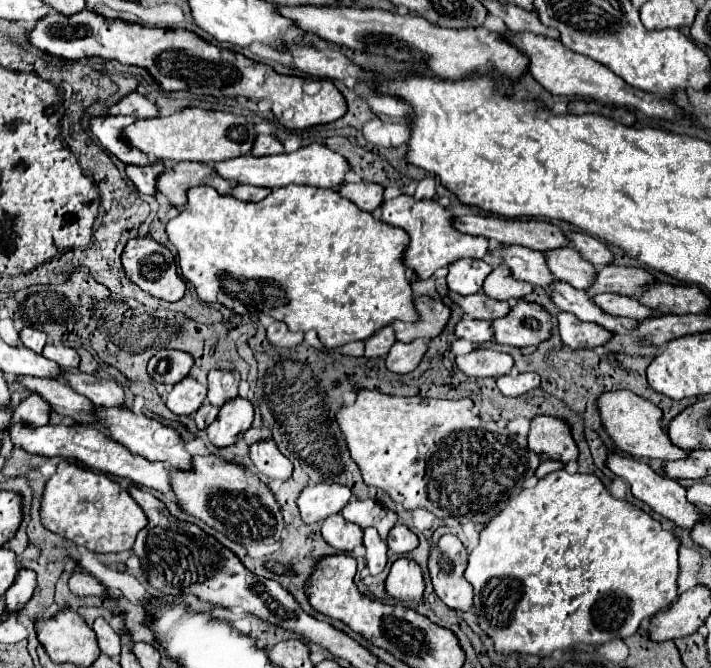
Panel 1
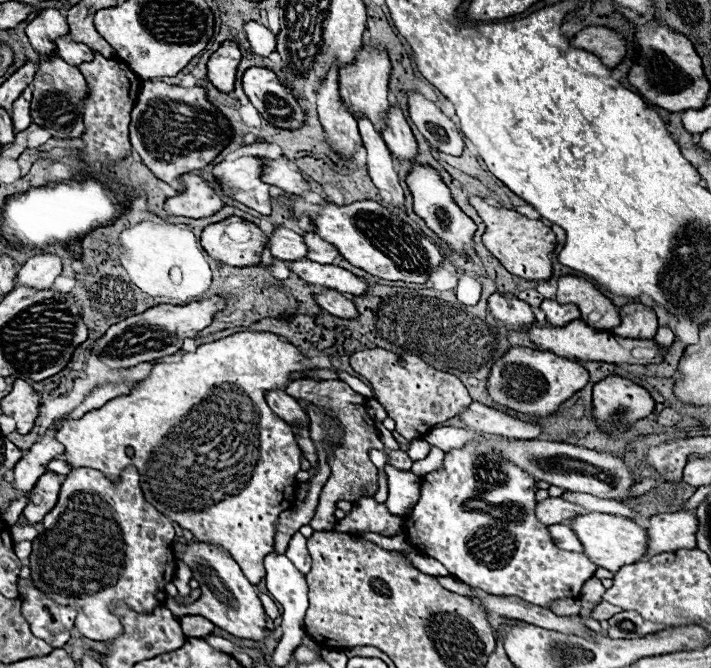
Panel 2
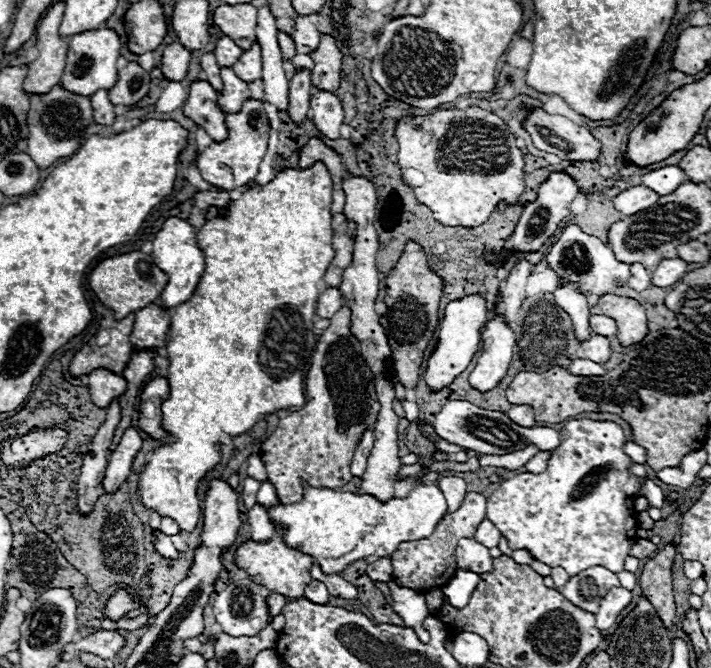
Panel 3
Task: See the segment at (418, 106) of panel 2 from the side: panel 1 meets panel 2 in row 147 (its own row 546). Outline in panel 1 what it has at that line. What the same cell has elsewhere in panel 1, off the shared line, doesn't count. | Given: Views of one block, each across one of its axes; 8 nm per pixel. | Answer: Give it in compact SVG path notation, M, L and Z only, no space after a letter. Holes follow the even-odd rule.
M444 534L442 538L438 538L428 556L428 572L434 592L446 606L454 610L470 608L472 590L464 578L466 558L466 548L452 534Z

